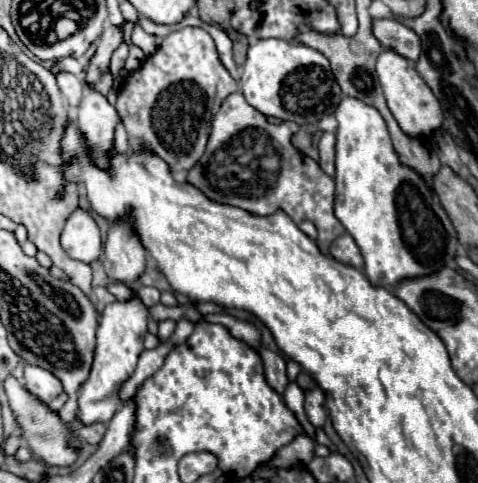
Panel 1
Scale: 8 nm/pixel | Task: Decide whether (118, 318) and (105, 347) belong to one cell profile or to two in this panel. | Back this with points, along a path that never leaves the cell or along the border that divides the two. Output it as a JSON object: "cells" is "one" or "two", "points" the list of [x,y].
{"cells":"one","points":[[108,331]]}

